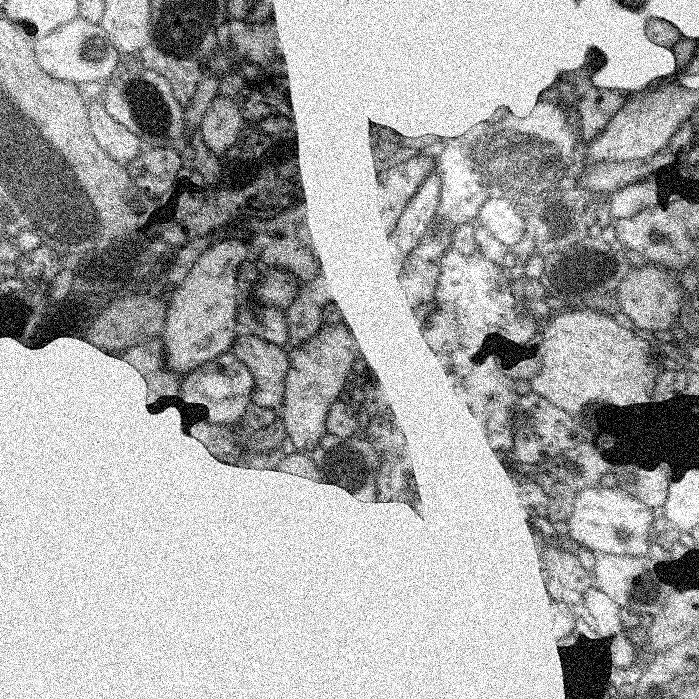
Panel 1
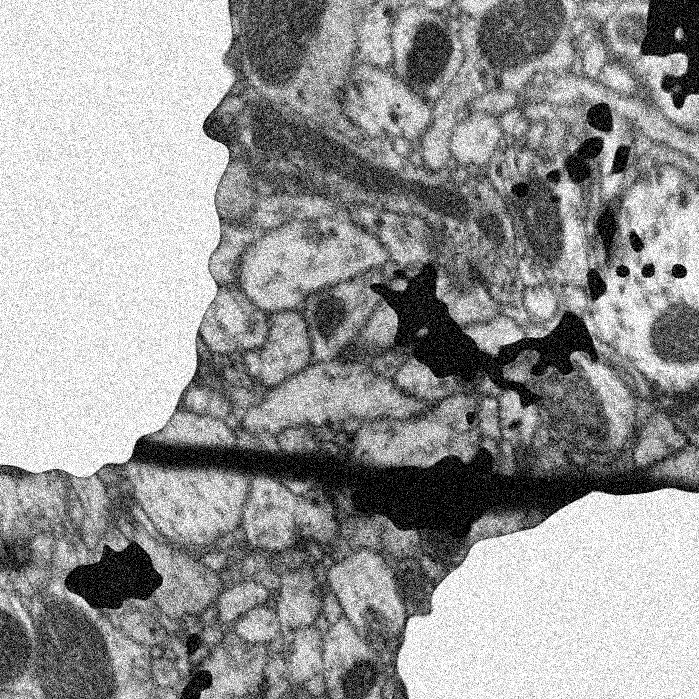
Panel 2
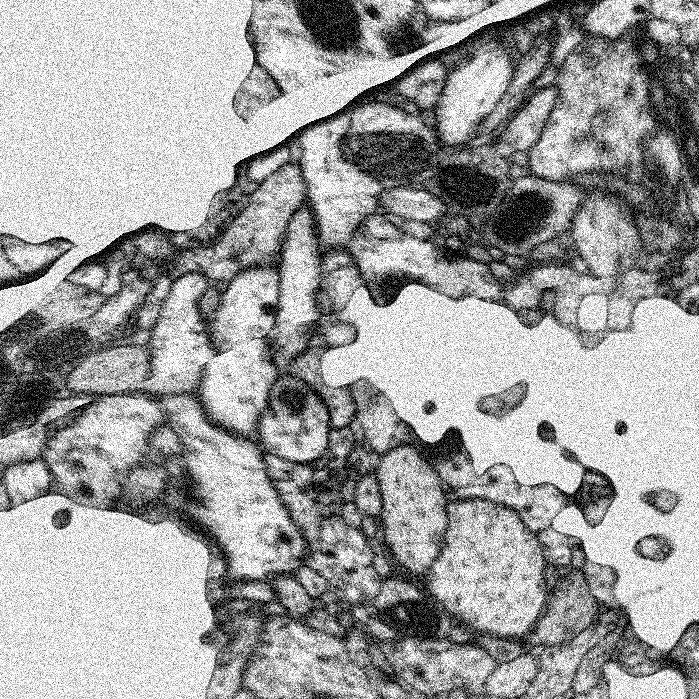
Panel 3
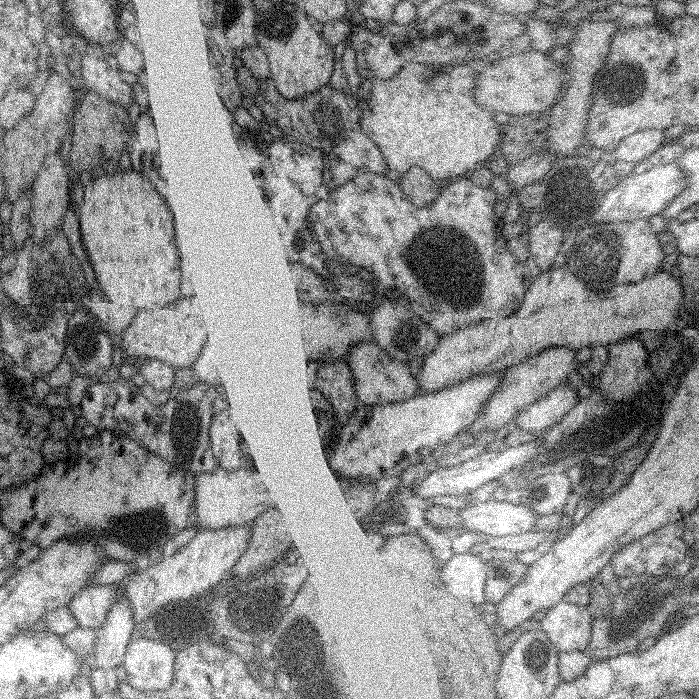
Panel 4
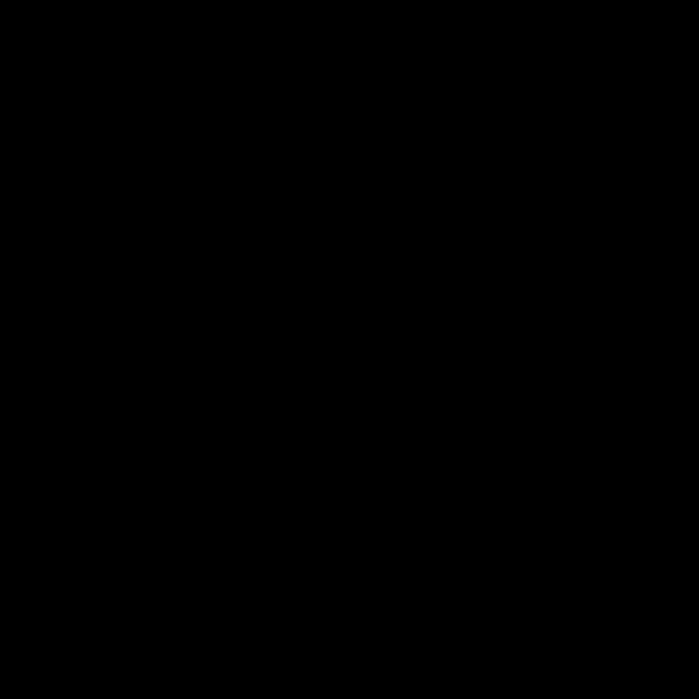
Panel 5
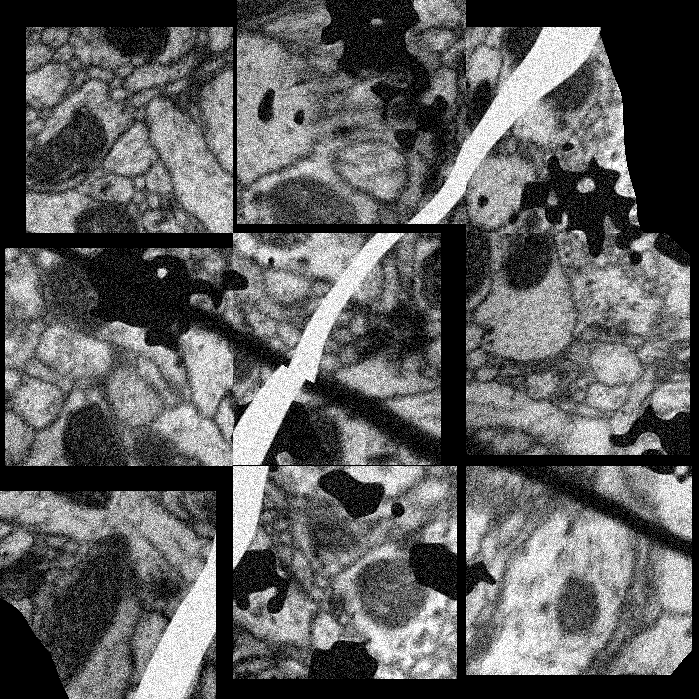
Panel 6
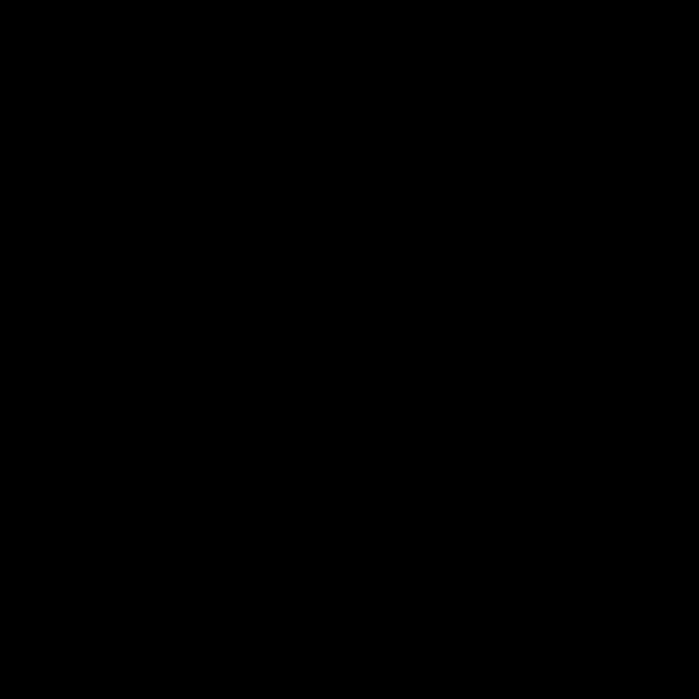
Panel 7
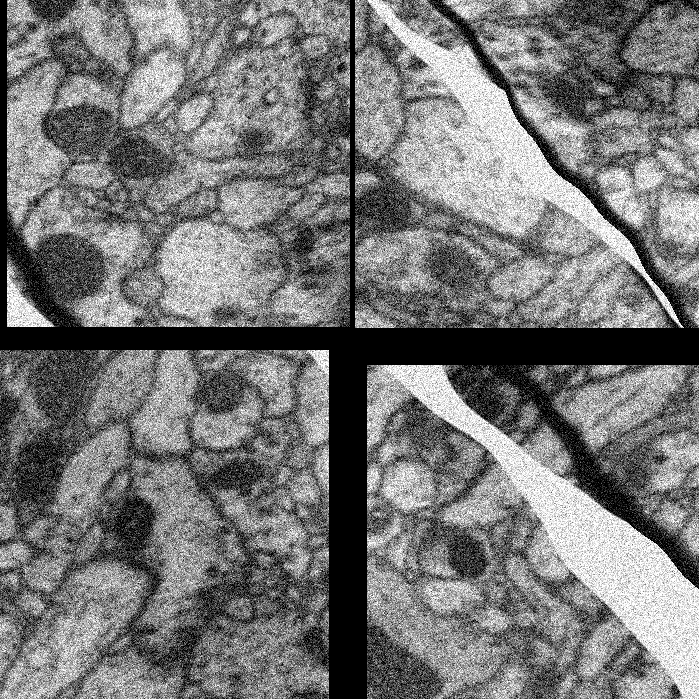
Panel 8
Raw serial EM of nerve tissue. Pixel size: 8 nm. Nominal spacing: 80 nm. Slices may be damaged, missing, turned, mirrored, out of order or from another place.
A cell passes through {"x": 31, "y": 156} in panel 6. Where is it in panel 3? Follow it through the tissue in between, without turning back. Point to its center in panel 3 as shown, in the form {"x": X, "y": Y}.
{"x": 329, "y": 684}

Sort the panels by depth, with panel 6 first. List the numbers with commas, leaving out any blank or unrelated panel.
6, 2, 1, 3, 8, 4

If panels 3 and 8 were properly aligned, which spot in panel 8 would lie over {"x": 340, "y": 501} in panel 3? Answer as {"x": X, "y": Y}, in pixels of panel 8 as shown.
{"x": 266, "y": 487}

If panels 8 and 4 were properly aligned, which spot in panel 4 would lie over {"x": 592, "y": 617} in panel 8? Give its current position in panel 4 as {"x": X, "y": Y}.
{"x": 448, "y": 494}

